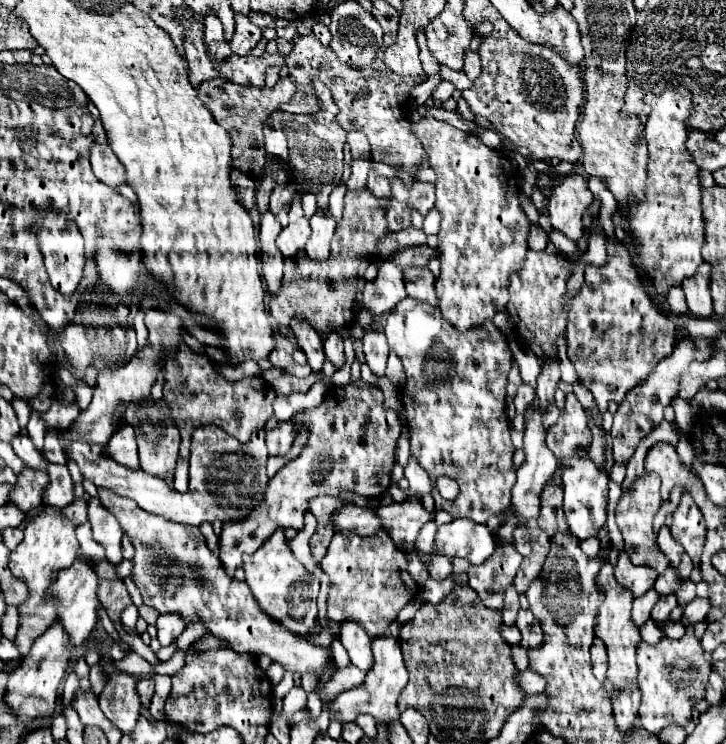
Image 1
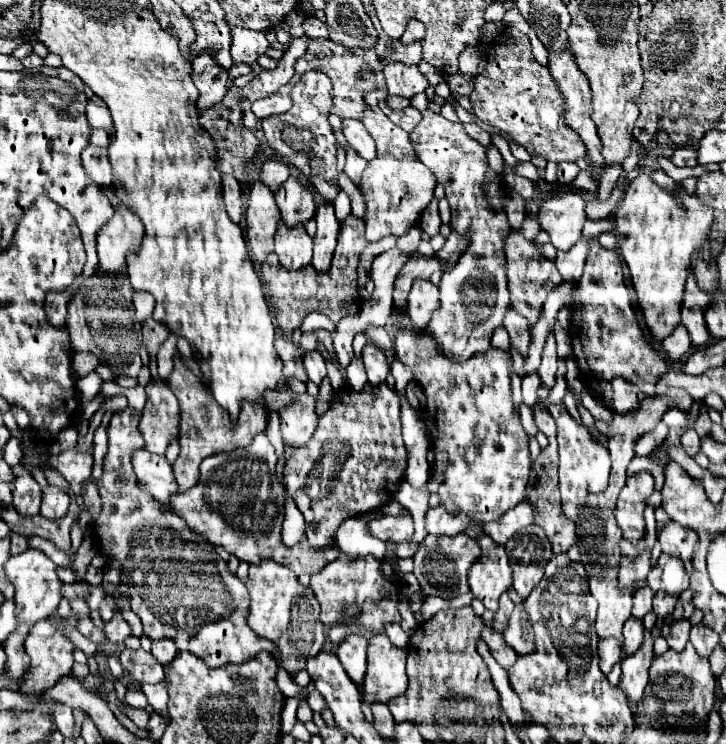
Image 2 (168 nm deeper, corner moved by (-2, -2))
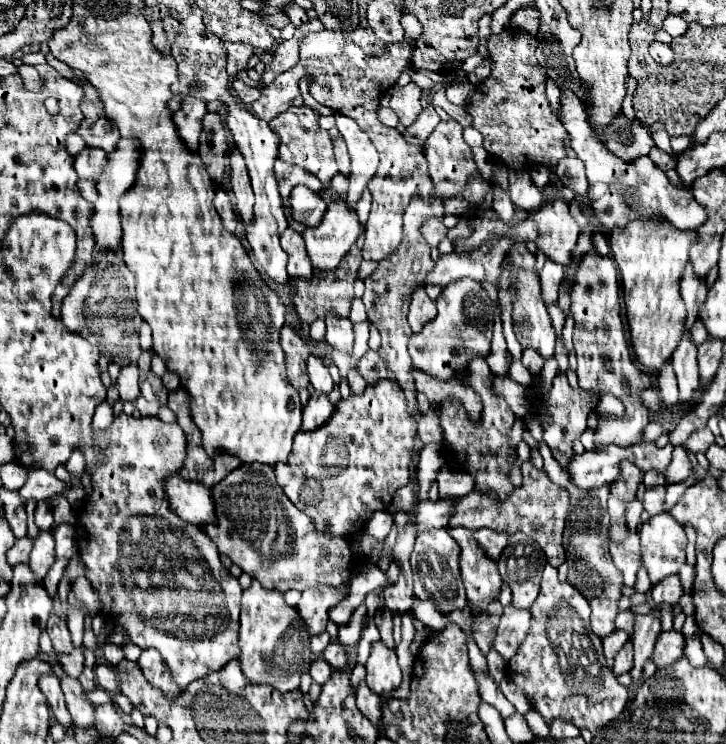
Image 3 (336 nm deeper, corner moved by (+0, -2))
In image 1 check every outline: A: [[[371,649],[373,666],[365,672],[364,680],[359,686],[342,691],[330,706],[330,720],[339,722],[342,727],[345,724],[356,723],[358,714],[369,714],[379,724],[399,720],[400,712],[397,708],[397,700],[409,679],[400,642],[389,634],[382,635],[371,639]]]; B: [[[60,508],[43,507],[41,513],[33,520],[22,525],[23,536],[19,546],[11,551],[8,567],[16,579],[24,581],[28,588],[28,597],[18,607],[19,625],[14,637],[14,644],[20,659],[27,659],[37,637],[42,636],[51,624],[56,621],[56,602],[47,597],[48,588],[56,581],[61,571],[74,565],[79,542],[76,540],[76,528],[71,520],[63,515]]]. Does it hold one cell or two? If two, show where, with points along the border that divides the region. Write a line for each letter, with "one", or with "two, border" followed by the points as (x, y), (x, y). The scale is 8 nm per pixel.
A: one
B: one

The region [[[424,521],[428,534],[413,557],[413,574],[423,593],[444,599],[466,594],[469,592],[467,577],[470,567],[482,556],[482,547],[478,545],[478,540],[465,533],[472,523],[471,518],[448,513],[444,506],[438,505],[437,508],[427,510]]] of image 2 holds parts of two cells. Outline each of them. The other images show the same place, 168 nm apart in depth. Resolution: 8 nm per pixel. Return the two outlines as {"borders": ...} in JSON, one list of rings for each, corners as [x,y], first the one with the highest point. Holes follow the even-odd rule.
{"borders":[[[[441,505],[437,508],[429,508],[425,513],[424,521],[428,534],[436,536],[454,536],[465,533],[472,523],[471,518],[448,513]]],[[[466,533],[454,536],[436,536],[427,534],[413,557],[414,576],[418,579],[423,593],[427,596],[452,599],[458,594],[469,592],[467,581],[470,567],[481,558],[482,547],[478,540]]]]}

